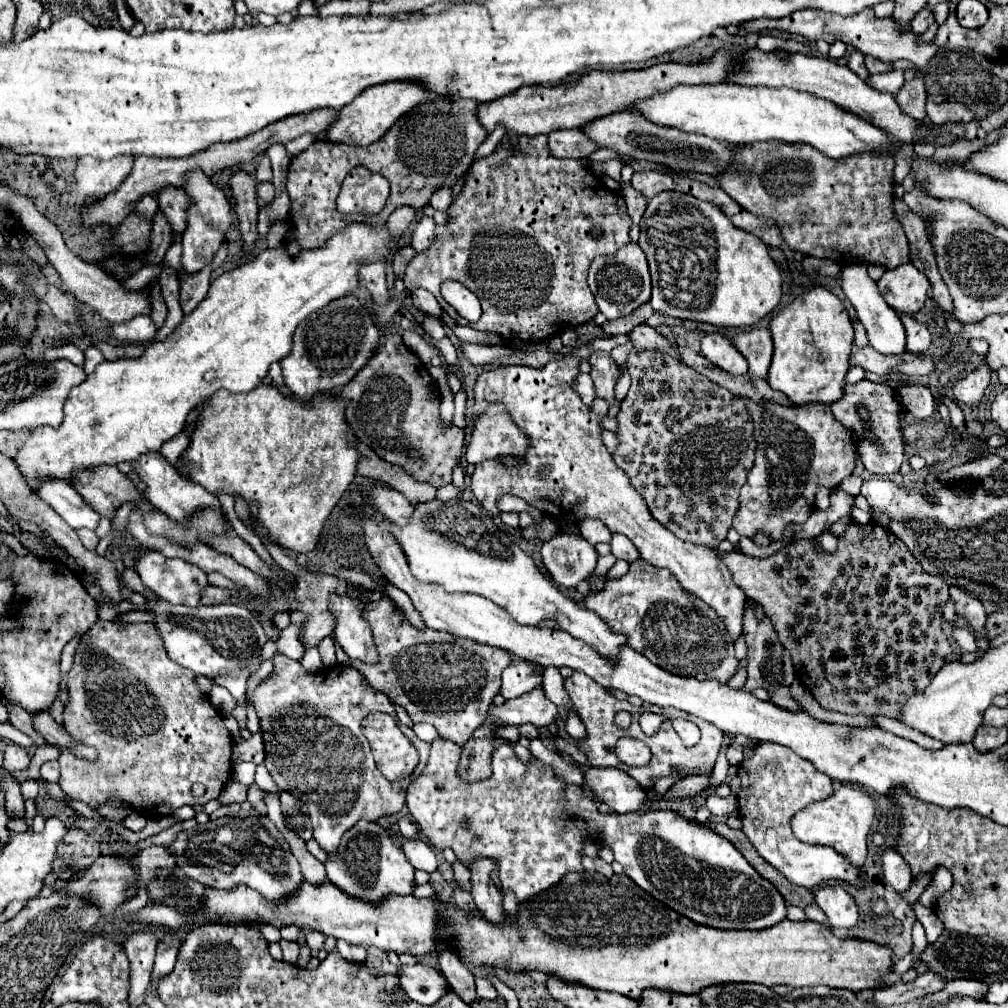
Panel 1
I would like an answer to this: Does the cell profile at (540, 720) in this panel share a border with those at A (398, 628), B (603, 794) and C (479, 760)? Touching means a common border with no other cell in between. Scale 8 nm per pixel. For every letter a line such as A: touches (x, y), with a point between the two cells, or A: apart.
A: touches (487, 710)
B: apart
C: touches (494, 721)

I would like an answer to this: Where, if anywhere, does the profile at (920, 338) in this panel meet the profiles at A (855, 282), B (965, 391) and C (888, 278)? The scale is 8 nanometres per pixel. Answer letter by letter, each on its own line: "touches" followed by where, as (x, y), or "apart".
A: touches (905, 331)
B: apart
C: touches (906, 313)

